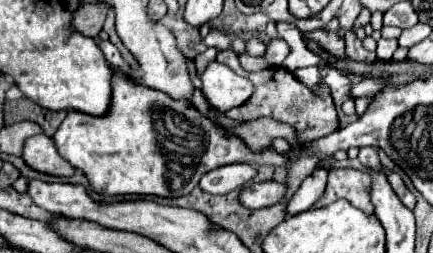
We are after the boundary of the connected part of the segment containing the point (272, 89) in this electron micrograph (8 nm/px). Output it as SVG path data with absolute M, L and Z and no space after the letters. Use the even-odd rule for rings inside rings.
M227 49L227 51L219 51L217 53L217 61L231 67L233 71L237 71L241 77L247 77L253 85L253 97L249 101L245 101L245 105L239 105L235 109L225 111L227 117L231 119L243 119L243 121L253 121L253 119L261 119L261 117L271 117L277 119L281 123L291 125L301 137L301 143L309 143L315 141L319 137L325 137L329 133L333 133L339 127L339 119L337 119L337 109L331 97L331 89L329 85L321 83L319 85L319 93L315 93L313 89L309 89L307 85L303 85L291 71L287 71L285 67L267 67L263 71L257 73L249 73L245 69L241 69L239 59L235 55L235 51Z

